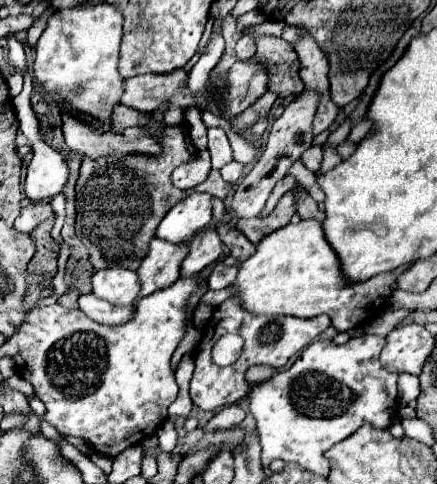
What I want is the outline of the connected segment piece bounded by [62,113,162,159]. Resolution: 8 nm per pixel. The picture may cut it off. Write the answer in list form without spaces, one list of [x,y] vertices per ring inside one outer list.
[[[64,113],[64,139],[66,145],[76,151],[82,153],[90,159],[98,159],[98,157],[126,157],[126,155],[160,155],[160,143],[152,137],[144,137],[144,139],[136,139],[136,141],[126,141],[120,133],[96,133],[92,131],[88,125],[84,125],[82,121],[70,117],[68,113]]]

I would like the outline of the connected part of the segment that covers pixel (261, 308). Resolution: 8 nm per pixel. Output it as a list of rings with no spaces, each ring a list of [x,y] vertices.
[[[302,219],[300,223],[288,223],[284,227],[280,227],[278,231],[274,231],[274,235],[266,235],[260,245],[256,245],[256,253],[252,257],[248,257],[242,265],[240,265],[240,271],[238,271],[238,277],[234,281],[234,287],[238,289],[238,297],[242,301],[242,305],[252,311],[252,313],[258,313],[258,315],[296,315],[296,317],[316,317],[320,313],[326,313],[330,319],[332,319],[332,325],[338,329],[338,331],[350,331],[374,317],[378,317],[390,295],[392,295],[392,287],[398,279],[398,275],[402,275],[408,267],[412,267],[412,263],[406,263],[406,265],[400,265],[396,267],[394,271],[388,271],[388,273],[380,273],[380,275],[374,275],[370,277],[368,281],[360,281],[360,283],[346,283],[344,275],[342,275],[342,269],[340,269],[340,261],[338,261],[338,255],[336,251],[330,247],[326,235],[324,235],[324,229],[322,229],[322,223],[316,221],[316,219]]]

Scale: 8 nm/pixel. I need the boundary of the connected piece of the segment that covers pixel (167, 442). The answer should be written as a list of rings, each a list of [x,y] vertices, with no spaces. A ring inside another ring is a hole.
[[[166,421],[160,429],[158,429],[158,447],[160,451],[166,451],[170,453],[172,447],[176,445],[176,429],[174,429],[174,423],[172,421]]]

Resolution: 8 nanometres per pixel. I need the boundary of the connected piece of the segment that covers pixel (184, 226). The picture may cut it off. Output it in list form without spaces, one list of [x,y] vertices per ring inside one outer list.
[[[210,193],[188,195],[166,213],[156,235],[170,243],[192,239],[212,221],[212,201],[214,197]]]

